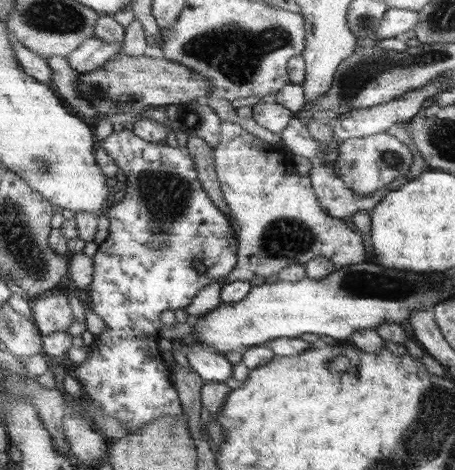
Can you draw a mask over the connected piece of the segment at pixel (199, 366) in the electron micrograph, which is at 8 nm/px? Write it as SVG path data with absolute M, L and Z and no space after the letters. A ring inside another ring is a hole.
M189 344L180 349L184 351L191 368L206 382L225 382L233 378L233 364L223 354L217 354L201 344Z

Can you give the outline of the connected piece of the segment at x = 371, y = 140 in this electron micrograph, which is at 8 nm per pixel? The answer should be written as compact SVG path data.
M388 132L346 140L340 144L338 152L340 155L337 174L351 190L361 196L369 196L383 190L384 186L391 184L395 178L410 172L414 161L413 151Z

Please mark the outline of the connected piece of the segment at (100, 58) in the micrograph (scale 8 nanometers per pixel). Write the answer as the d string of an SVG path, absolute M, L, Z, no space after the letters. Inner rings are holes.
M92 36L84 40L83 44L67 57L67 60L77 72L85 74L99 70L113 56L121 54L123 48L124 45L121 42L107 44L98 36Z

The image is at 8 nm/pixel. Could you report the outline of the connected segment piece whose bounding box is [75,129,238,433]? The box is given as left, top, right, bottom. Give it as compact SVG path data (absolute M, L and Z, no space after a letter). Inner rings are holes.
M122 130L119 132L112 132L107 138L103 140L102 147L116 160L120 166L121 172L126 176L125 194L119 203L113 205L107 218L110 221L109 233L106 239L98 245L97 252L92 256L94 260L95 274L93 282L90 284L88 292L91 295L90 304L93 312L96 313L105 323L106 330L101 335L96 336L91 340L92 351L89 359L85 360L83 364L78 364L75 369L76 381L82 385L84 398L89 401L89 406L82 405L82 403L75 399L80 405L80 410L84 414L88 414L93 419L93 410L100 407L106 416L111 416L120 420L128 430L128 433L137 433L145 427L145 424L153 422L155 419L161 419L163 416L181 416L184 414L184 408L180 399L180 393L176 389L174 380L171 380L172 370L167 367L165 358L161 356L159 350L159 332L161 332L161 314L165 310L174 311L185 309L187 306L193 304L195 296L209 284L215 286L221 278L228 277L237 266L238 263L238 237L236 233L236 225L229 222L229 219L219 207L213 202L212 197L208 195L204 185L200 181L199 172L196 167L196 162L190 155L187 148L175 148L164 143L149 142L140 136L137 136L132 130Z

